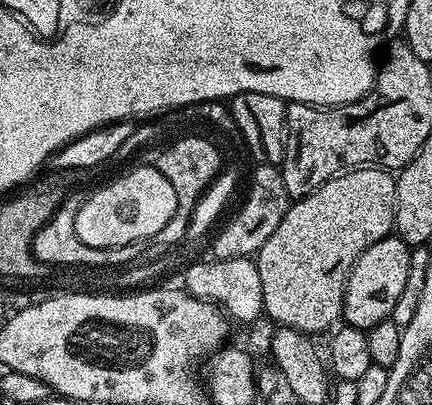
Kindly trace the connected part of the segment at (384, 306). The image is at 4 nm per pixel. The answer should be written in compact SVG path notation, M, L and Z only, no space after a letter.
M390 235L379 239L379 243L367 247L367 251L359 255L345 284L344 324L367 331L392 318L395 303L407 283L410 248L402 237Z

